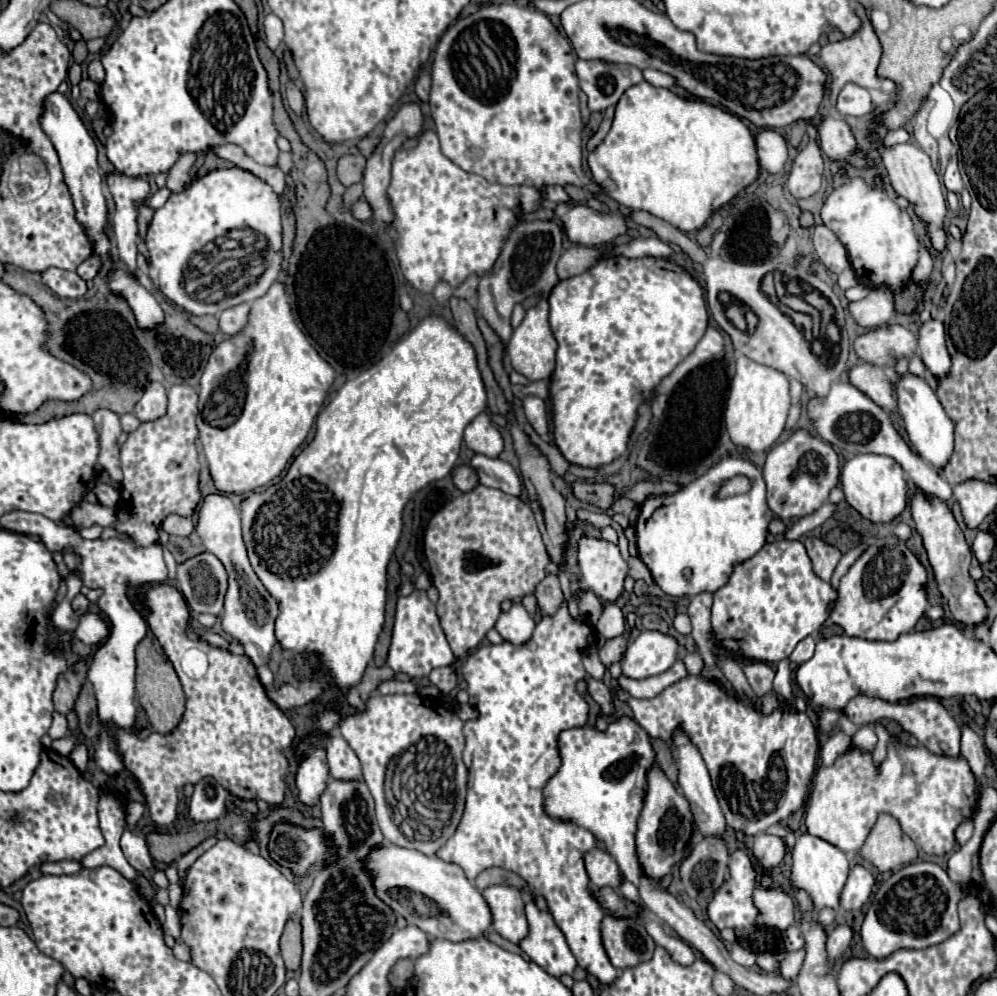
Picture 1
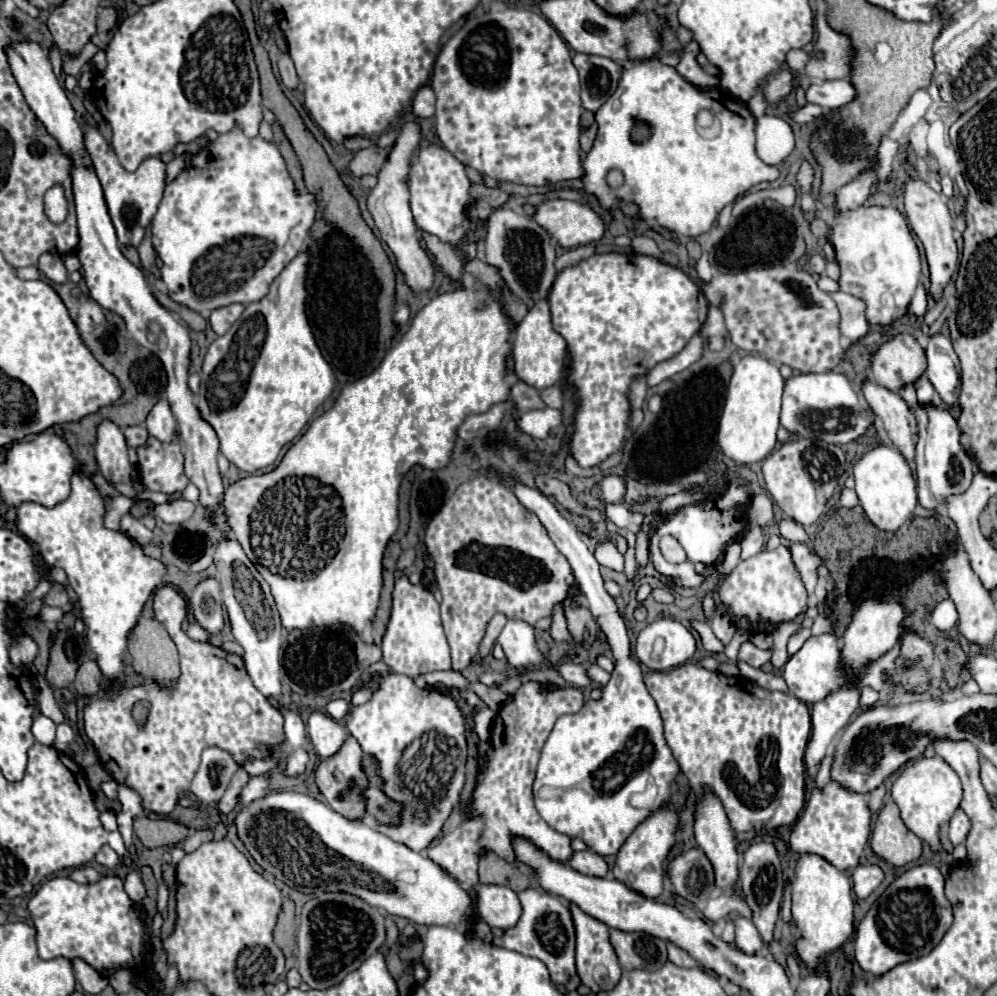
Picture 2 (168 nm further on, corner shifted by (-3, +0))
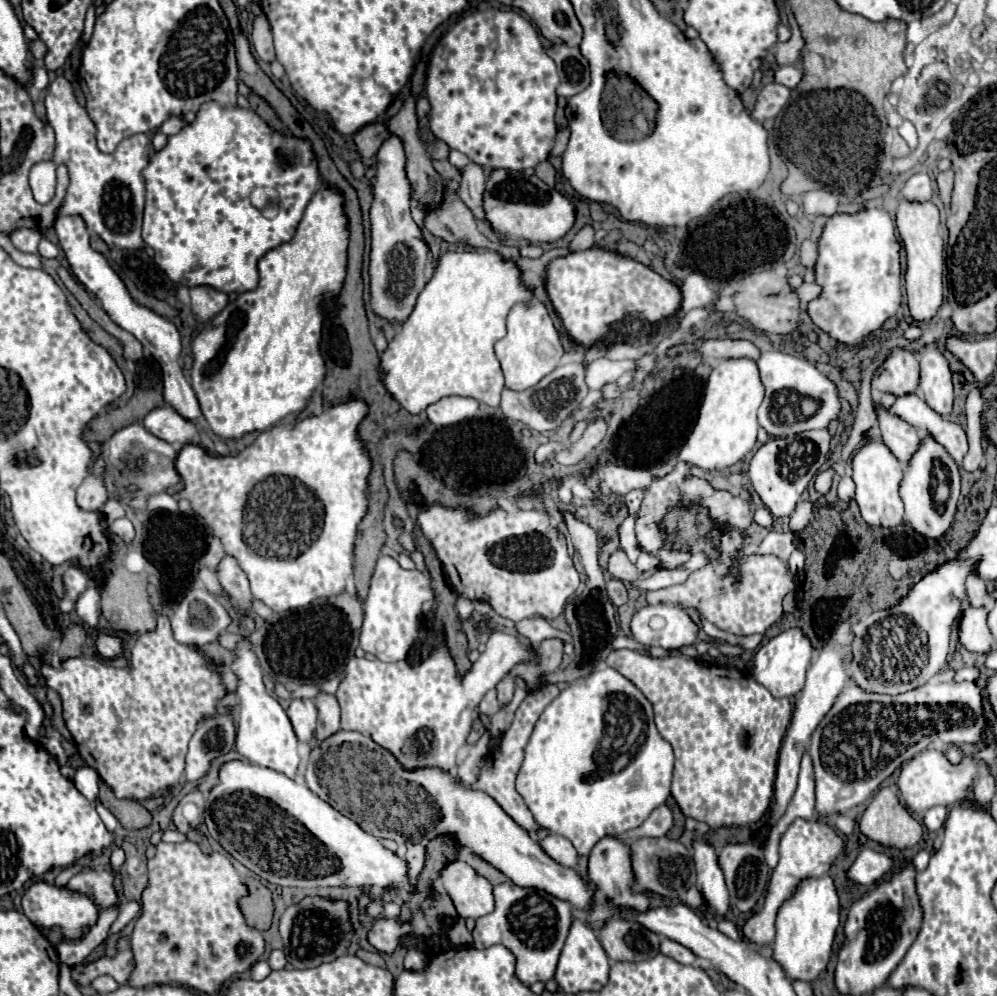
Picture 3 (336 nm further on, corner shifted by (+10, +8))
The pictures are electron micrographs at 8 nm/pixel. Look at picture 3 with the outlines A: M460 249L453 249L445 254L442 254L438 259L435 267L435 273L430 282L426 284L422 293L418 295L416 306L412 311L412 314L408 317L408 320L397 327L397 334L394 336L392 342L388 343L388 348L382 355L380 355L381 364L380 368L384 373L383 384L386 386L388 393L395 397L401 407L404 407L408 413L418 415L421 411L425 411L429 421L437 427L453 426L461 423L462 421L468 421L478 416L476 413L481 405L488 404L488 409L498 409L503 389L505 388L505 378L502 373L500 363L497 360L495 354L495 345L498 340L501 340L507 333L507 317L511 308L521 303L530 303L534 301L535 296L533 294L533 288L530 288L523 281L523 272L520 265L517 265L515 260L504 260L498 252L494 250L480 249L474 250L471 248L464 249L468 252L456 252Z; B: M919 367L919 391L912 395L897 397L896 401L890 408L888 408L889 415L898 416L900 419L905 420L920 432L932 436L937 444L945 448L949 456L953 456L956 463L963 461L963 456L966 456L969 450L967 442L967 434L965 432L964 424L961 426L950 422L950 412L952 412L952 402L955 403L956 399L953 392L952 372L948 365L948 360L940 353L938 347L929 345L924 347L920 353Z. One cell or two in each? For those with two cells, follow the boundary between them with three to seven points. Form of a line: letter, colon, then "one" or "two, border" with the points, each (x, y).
A: two, border (480, 405), (471, 396), (445, 395), (432, 402), (425, 410)
B: two, border (918, 392), (933, 411), (949, 418)

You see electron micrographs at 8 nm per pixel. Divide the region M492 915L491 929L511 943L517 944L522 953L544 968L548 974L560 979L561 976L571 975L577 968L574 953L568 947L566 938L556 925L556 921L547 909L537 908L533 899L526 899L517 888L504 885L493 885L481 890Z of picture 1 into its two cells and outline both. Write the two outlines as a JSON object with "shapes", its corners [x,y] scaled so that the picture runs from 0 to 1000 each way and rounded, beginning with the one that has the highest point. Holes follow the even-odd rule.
{"shapes":[[[[494,889],[482,894],[493,919],[492,933],[515,948],[530,939],[527,905],[522,894],[514,890]]],[[[528,903],[530,939],[519,950],[528,962],[535,964],[556,982],[575,978],[579,964],[564,934],[558,929],[552,915],[542,914],[538,910],[535,903]]]]}

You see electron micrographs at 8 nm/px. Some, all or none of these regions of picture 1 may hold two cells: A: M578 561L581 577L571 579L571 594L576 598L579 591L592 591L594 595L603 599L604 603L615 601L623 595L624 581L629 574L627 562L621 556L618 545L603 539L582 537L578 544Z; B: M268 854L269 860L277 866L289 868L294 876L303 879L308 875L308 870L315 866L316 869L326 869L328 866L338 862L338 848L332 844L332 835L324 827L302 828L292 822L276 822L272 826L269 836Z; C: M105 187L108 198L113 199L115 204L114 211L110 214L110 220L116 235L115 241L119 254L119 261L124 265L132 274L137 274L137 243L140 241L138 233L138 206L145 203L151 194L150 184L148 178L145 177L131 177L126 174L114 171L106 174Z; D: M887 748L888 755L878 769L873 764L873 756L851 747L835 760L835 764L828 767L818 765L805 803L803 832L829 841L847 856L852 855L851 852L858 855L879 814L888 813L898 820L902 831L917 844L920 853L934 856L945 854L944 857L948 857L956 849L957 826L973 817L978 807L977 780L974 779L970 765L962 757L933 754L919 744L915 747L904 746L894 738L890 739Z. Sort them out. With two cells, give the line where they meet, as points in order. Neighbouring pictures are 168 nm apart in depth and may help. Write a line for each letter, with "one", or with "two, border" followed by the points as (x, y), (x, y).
A: one
B: one
C: one
D: one

